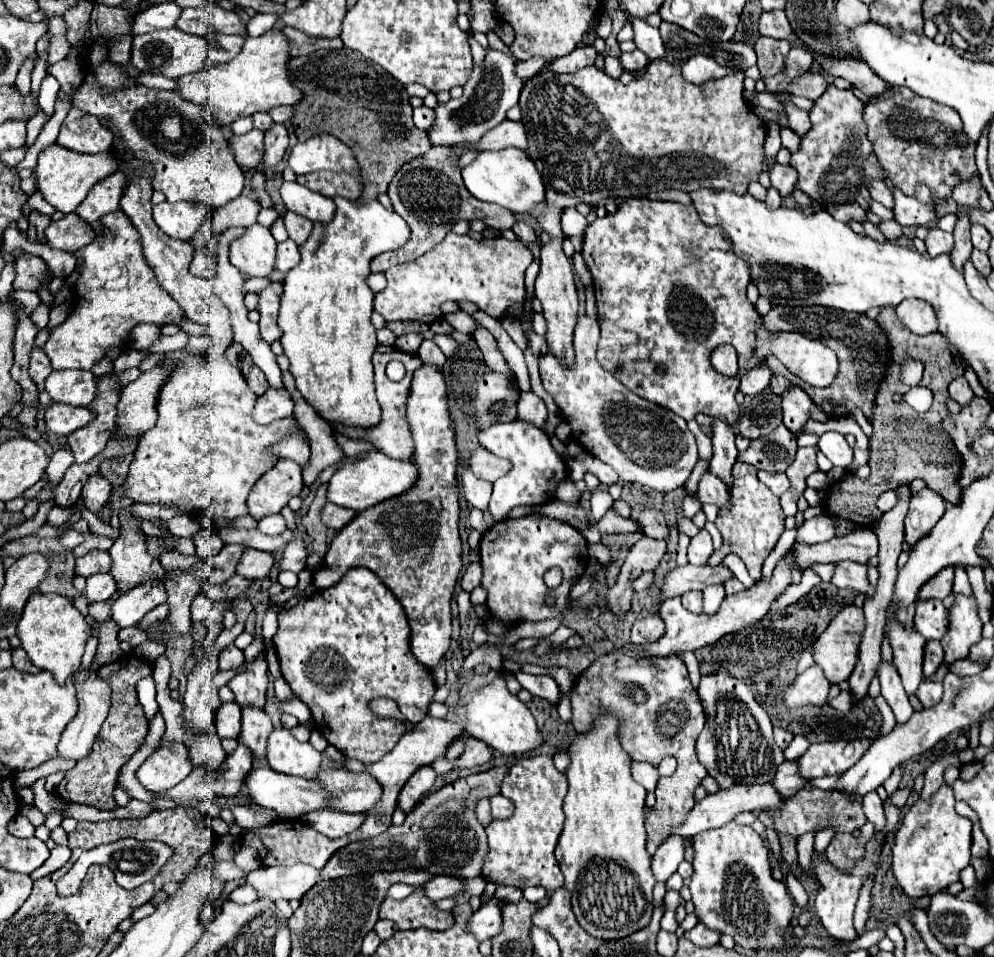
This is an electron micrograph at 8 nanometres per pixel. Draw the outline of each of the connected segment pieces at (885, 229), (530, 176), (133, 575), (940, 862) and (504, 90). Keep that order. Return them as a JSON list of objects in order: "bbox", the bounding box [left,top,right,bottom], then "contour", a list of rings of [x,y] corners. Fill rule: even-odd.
[{"bbox":[878,220,902,240],"contour":[[[882,220],[878,224],[880,232],[888,238],[888,240],[896,240],[898,236],[902,236],[902,226],[896,222],[896,220]]]},{"bbox":[462,148,544,214],"contour":[[[504,148],[504,150],[484,150],[480,152],[472,164],[462,170],[464,184],[468,192],[482,200],[508,208],[514,214],[528,214],[534,210],[534,204],[544,202],[544,184],[534,166],[534,162],[520,148]]]},{"bbox":[108,508,166,592],"contour":[[[122,508],[118,516],[120,516],[120,536],[108,550],[112,556],[110,574],[116,578],[118,588],[126,592],[132,586],[148,580],[162,580],[166,572],[162,570],[160,562],[146,552],[142,518],[134,516],[130,508]]]},{"bbox":[892,784,972,898],"contour":[[[942,784],[928,800],[918,800],[906,812],[902,828],[896,832],[892,848],[892,872],[910,898],[934,896],[946,886],[958,882],[962,868],[970,864],[972,822],[954,810],[954,792],[950,784]]]},{"bbox":[426,48,524,146],"contour":[[[488,48],[484,62],[474,66],[464,86],[464,94],[460,98],[450,98],[446,104],[436,104],[434,124],[426,130],[430,142],[434,146],[478,142],[482,134],[500,124],[506,118],[506,112],[518,104],[522,84],[524,82],[516,74],[516,60],[508,52]]]}]

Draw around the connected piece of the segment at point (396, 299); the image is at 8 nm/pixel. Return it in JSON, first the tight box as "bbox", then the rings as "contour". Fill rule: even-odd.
{"bbox":[374,232,532,324],"contour":[[[448,232],[446,238],[424,256],[384,272],[388,286],[376,294],[374,310],[386,322],[418,320],[432,324],[442,318],[440,308],[444,302],[468,300],[492,318],[500,318],[512,302],[524,302],[524,272],[532,260],[532,252],[518,239],[510,241],[499,236],[472,240],[470,236]]]}

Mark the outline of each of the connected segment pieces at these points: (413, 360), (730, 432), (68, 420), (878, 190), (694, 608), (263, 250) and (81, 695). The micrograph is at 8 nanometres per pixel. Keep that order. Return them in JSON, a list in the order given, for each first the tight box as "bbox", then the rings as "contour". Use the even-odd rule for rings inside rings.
[{"bbox":[332,350,422,458],"contour":[[[392,350],[392,352],[376,352],[374,354],[374,370],[376,370],[376,394],[378,394],[378,402],[382,406],[382,420],[372,426],[372,428],[354,428],[354,426],[340,426],[338,422],[332,424],[332,428],[348,438],[360,438],[360,440],[366,440],[370,442],[374,448],[382,450],[386,456],[390,458],[412,458],[412,436],[410,436],[410,430],[408,430],[408,422],[406,422],[406,398],[408,398],[408,390],[410,390],[410,380],[412,380],[412,374],[416,368],[422,366],[422,360],[416,356],[416,354],[408,354],[408,352],[402,352],[402,350]],[[390,360],[400,360],[404,366],[406,366],[406,378],[400,380],[400,382],[392,382],[386,378],[384,370],[386,370],[386,364]]]},{"bbox":[710,418,738,486],"contour":[[[710,418],[710,420],[712,420],[712,444],[714,444],[710,472],[716,474],[724,484],[732,486],[730,470],[732,470],[736,456],[738,456],[738,448],[734,444],[736,432],[724,420],[718,420],[718,418]]]},{"bbox":[44,404,92,436],"contour":[[[48,404],[44,412],[46,428],[58,436],[68,436],[72,430],[86,426],[92,420],[92,412],[80,406],[64,406],[64,404]]]},{"bbox":[868,180,892,208],"contour":[[[870,180],[868,182],[868,192],[870,192],[872,200],[884,204],[886,208],[892,208],[892,192],[886,188],[886,184],[882,180]]]},{"bbox":[682,590,702,614],"contour":[[[692,590],[688,594],[682,594],[682,606],[694,614],[700,614],[702,610],[702,598],[700,598],[700,592],[698,590]]]},{"bbox":[230,224,276,276],"contour":[[[252,224],[246,228],[244,236],[236,238],[230,244],[230,262],[252,276],[268,276],[274,270],[276,258],[276,240],[270,234],[270,228],[262,224]]]},{"bbox":[58,664,110,762],"contour":[[[92,664],[92,668],[88,672],[80,670],[74,678],[76,682],[76,696],[78,696],[78,702],[80,702],[80,708],[76,712],[76,716],[72,718],[72,722],[68,722],[68,726],[64,728],[62,732],[62,738],[58,742],[58,756],[60,758],[66,758],[66,760],[74,760],[74,762],[80,762],[80,758],[86,758],[92,750],[92,744],[96,742],[98,738],[98,732],[102,728],[102,722],[108,714],[108,694],[110,694],[110,688],[108,684],[104,682],[98,682],[96,678],[96,670],[98,666]]]}]

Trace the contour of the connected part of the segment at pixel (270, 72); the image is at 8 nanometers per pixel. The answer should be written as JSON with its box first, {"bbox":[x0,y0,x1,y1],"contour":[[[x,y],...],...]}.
{"bbox":[176,30,300,126],"contour":[[[268,30],[258,38],[246,38],[242,52],[224,64],[206,66],[200,72],[176,78],[176,94],[204,110],[208,122],[230,126],[236,118],[266,112],[274,106],[292,106],[300,100],[300,92],[288,82],[288,42],[282,30]]]}

